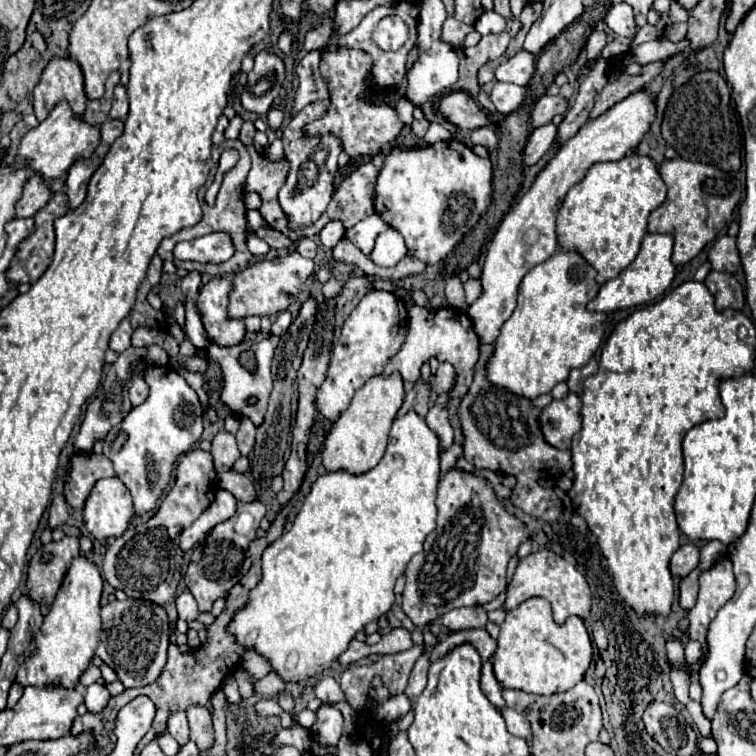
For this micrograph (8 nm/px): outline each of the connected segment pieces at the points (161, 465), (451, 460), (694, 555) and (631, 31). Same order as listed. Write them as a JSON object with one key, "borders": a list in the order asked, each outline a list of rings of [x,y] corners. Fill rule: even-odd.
{"borders":[[[[155,366],[146,372],[144,379],[148,383],[148,387],[150,387],[148,399],[142,405],[134,407],[122,419],[122,423],[116,425],[104,439],[104,455],[114,463],[118,479],[132,493],[136,517],[142,517],[144,513],[150,513],[156,507],[162,491],[170,483],[170,475],[172,475],[176,459],[182,453],[190,451],[200,441],[200,435],[202,435],[202,407],[200,407],[196,391],[186,383],[184,377],[174,376],[174,371],[172,370],[160,373],[159,366]]],[[[453,444],[440,458],[440,477],[444,476],[448,470],[455,464],[457,457],[462,455],[463,449],[461,446]],[[459,449],[458,451],[455,451]]],[[[694,543],[682,545],[670,559],[670,571],[674,577],[686,577],[700,563],[700,549]]],[[[616,3],[612,5],[612,9],[606,15],[606,25],[618,35],[618,37],[628,37],[634,39],[634,35],[638,33],[638,25],[634,21],[634,13],[632,7],[628,3]]]]}

